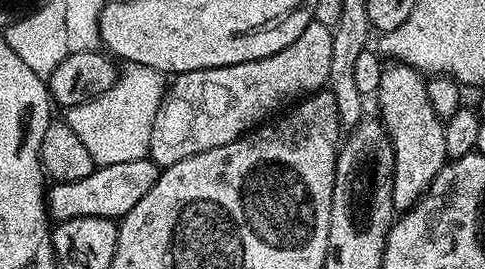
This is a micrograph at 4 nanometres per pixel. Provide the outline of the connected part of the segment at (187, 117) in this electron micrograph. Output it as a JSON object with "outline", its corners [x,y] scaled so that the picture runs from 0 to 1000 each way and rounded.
{"outline":[[[643,82],[588,186],[571,186],[555,216],[367,271],[338,338],[324,439],[315,439],[307,591],[340,628],[398,572],[447,558],[491,506],[507,506],[577,409],[672,331],[685,204],[682,108]]]}

